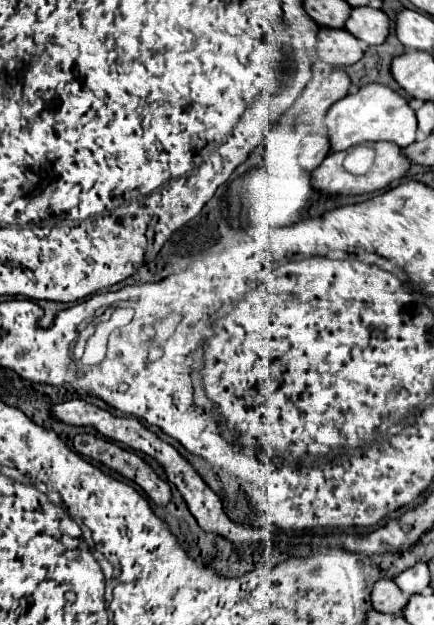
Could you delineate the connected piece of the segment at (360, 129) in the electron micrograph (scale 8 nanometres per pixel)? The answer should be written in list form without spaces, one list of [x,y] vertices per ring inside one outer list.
[[[370,83],[360,87],[356,93],[348,93],[346,99],[340,99],[326,111],[326,135],[330,139],[332,151],[344,151],[358,143],[372,141],[390,141],[398,147],[408,147],[416,137],[416,115],[404,97],[400,97],[390,87],[382,87],[380,83]]]

